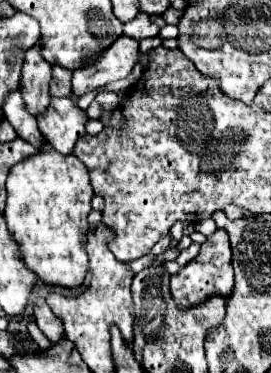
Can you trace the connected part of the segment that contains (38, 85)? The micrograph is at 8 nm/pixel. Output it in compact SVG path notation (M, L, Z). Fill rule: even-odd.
M38 39L36 47L30 47L24 53L22 79L20 79L22 95L24 95L24 101L32 115L46 111L48 101L50 101L48 83L52 77L52 69L50 69L50 63L40 55L40 47L42 47L42 43Z

